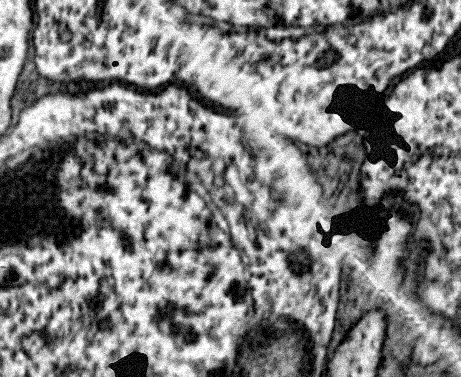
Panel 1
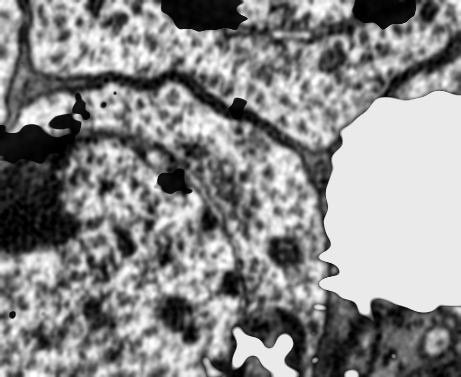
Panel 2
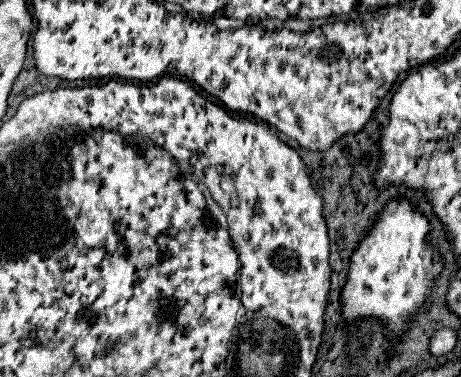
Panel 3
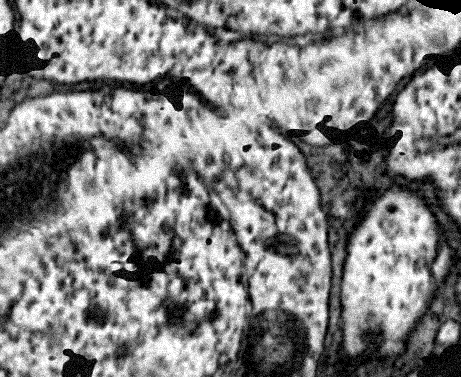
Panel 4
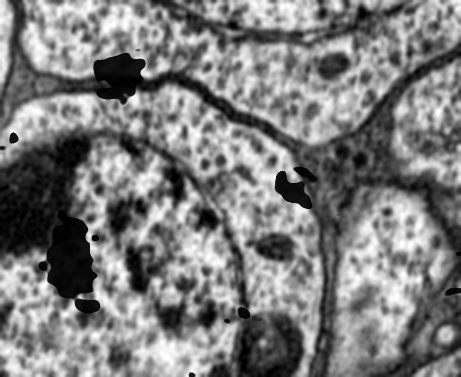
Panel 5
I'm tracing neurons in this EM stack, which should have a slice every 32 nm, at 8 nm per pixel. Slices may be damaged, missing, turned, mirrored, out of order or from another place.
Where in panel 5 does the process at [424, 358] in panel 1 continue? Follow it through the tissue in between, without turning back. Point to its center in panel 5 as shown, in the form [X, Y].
[449, 335]

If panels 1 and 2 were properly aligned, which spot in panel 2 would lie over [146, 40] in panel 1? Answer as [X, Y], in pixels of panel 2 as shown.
[143, 34]

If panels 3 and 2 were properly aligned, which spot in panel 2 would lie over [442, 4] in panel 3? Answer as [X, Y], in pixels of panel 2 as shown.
[443, 7]

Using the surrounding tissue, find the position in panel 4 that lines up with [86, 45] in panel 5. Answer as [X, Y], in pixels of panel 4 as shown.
[81, 48]

